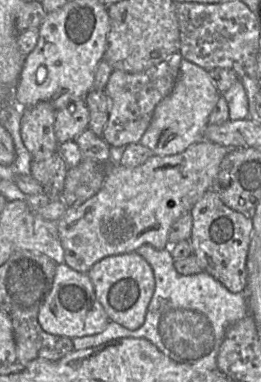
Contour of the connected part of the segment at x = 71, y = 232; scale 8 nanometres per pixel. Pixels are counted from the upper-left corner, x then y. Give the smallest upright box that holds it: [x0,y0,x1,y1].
[58,140,235,273]

